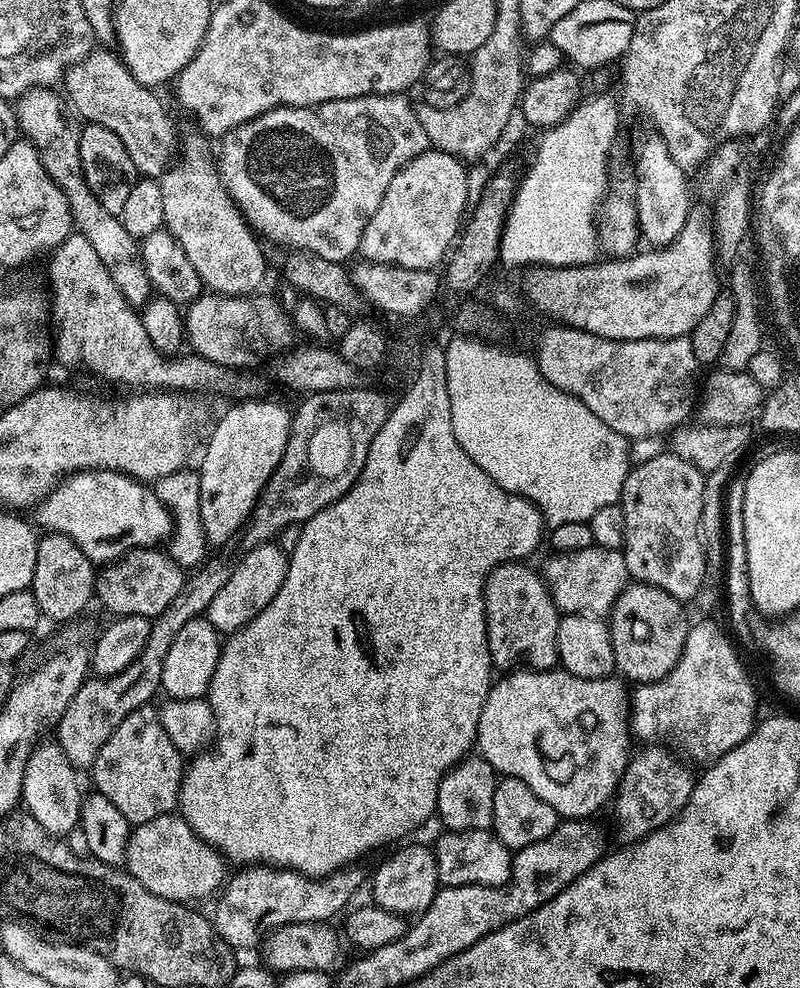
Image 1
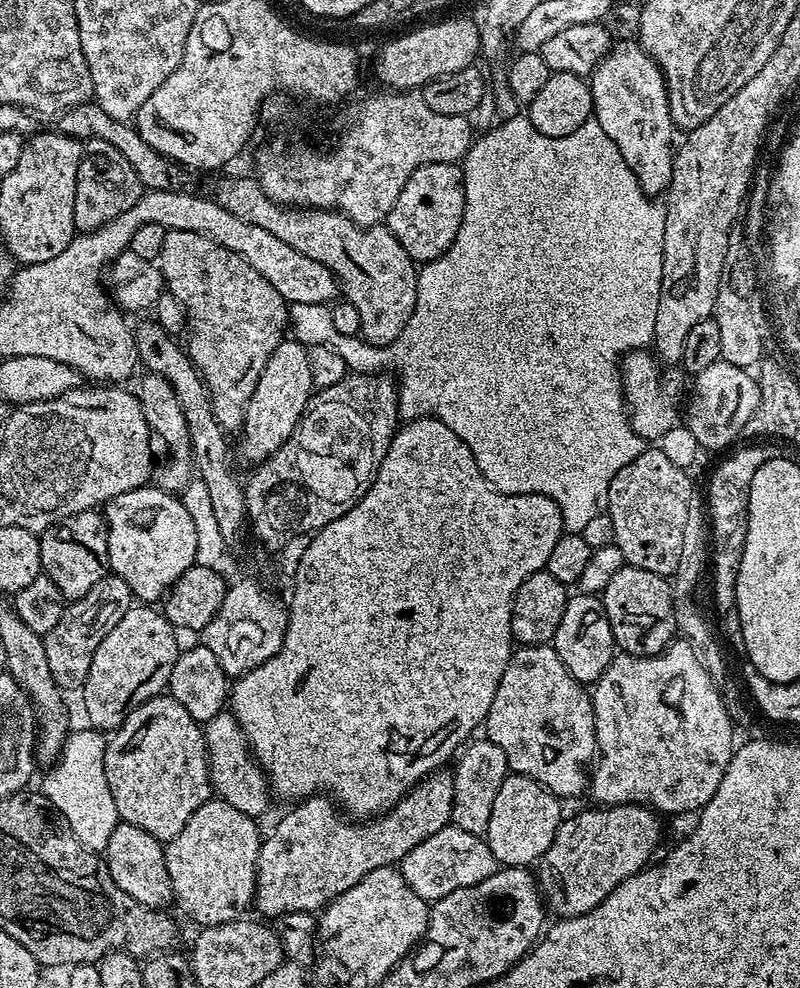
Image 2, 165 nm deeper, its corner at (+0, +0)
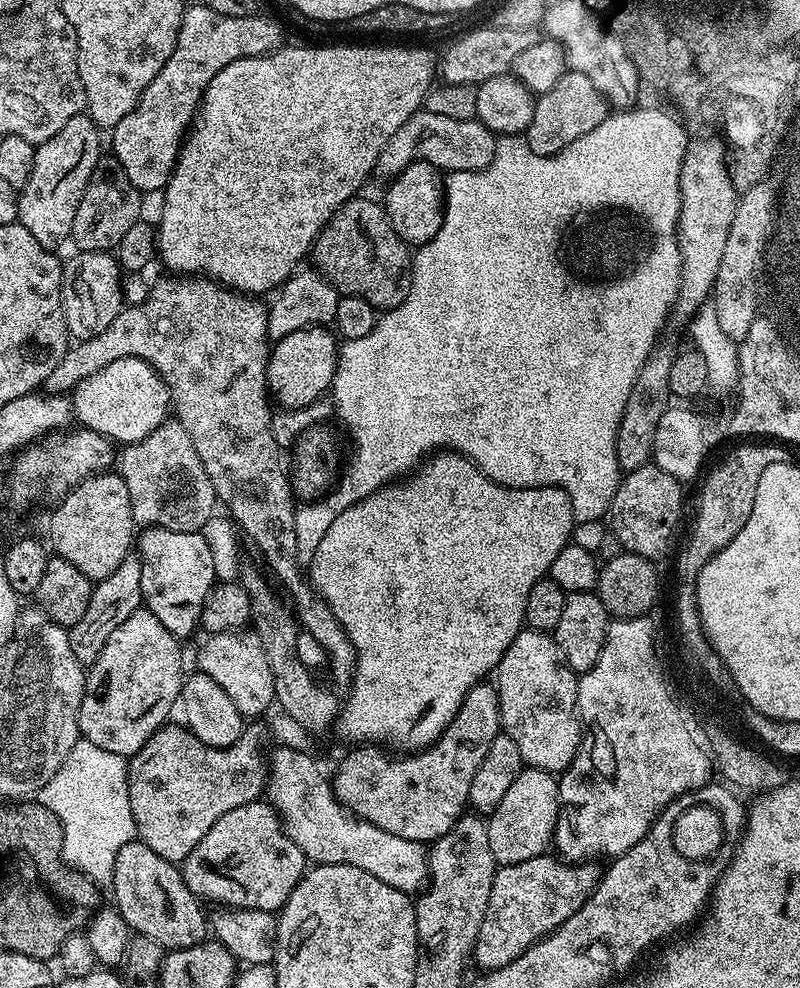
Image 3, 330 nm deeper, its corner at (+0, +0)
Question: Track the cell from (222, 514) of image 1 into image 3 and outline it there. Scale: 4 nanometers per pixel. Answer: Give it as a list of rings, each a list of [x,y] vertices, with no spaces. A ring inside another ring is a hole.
[[[308,327],[286,334],[271,345],[268,353],[268,390],[281,409],[308,408],[332,386],[336,373],[338,340],[327,327]]]

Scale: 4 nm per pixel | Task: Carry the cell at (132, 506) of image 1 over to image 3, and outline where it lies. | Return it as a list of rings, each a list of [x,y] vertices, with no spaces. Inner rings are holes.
[[[144,528],[138,536],[138,555],[142,562],[142,598],[143,607],[170,630],[177,638],[185,638],[200,628],[200,615],[204,613],[204,600],[212,593],[218,574],[214,570],[214,558],[206,542],[203,531],[183,532],[165,528]]]

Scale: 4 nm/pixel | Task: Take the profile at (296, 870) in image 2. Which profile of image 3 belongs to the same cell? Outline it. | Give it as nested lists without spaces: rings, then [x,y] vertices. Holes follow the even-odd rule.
[[[481,682],[466,694],[448,729],[427,748],[411,754],[393,754],[371,742],[345,754],[330,783],[334,794],[360,819],[422,845],[446,834],[465,815],[474,773],[482,766],[490,742],[501,735],[500,703],[495,683]]]

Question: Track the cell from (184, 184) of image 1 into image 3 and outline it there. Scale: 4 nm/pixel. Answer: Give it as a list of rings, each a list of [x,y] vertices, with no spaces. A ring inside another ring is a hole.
[[[191,274],[168,279],[172,280],[160,280],[156,285],[153,283],[147,298],[141,304],[127,305],[116,315],[114,322],[102,330],[102,334],[69,346],[62,362],[58,362],[52,371],[51,391],[56,394],[71,393],[78,382],[90,378],[90,374],[98,374],[102,366],[110,366],[110,362],[118,362],[118,358],[146,361],[166,382],[168,395],[174,401],[175,419],[179,420],[186,434],[190,434],[190,442],[194,442],[194,450],[198,450],[198,458],[202,458],[202,466],[206,466],[206,474],[210,474],[217,501],[223,507],[224,504],[228,507],[227,515],[231,523],[235,527],[237,524],[248,535],[249,542],[264,559],[263,567],[270,573],[271,579],[283,589],[286,596],[288,591],[287,599],[301,629],[316,639],[317,646],[328,655],[333,670],[347,677],[356,666],[354,646],[338,618],[334,618],[331,606],[312,587],[309,577],[302,571],[302,564],[300,568],[296,561],[298,537],[297,505],[292,504],[294,485],[285,461],[284,464],[280,461],[282,448],[276,443],[272,429],[274,412],[272,408],[268,409],[269,309],[264,304],[260,305],[259,299],[242,292],[233,292],[214,280]]]

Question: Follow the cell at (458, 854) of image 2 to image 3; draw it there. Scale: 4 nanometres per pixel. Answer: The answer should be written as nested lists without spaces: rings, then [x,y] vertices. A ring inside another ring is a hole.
[[[296,748],[271,749],[266,800],[277,812],[284,832],[304,852],[305,861],[318,864],[349,864],[374,874],[394,890],[416,894],[428,883],[428,848],[425,845],[386,834],[344,807],[334,794],[329,777],[320,773],[316,760]]]

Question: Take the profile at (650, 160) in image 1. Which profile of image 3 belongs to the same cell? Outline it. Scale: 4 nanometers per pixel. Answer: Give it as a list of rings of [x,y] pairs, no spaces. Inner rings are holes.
[[[562,3],[552,8],[550,12],[542,12],[543,35],[549,40],[559,40],[560,46],[564,51],[565,61],[569,64],[571,71],[580,72],[586,78],[590,78],[590,82],[594,82],[594,86],[604,95],[609,105],[616,110],[627,110],[637,103],[636,95],[642,88],[642,81],[638,70],[635,69],[634,62],[630,60],[630,55],[626,54],[626,46],[611,30],[608,34],[601,31],[593,20],[589,19],[588,12],[576,3]]]

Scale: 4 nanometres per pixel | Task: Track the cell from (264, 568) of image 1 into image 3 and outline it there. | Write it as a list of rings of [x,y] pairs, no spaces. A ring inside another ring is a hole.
[[[255,631],[214,632],[207,639],[208,641],[196,652],[195,667],[199,671],[205,672],[210,678],[214,678],[214,682],[218,682],[218,686],[222,686],[222,690],[226,690],[230,702],[234,702],[234,706],[241,716],[245,718],[263,717],[260,715],[268,707],[273,707],[276,691],[274,690],[274,674],[270,670],[270,661],[266,659],[266,650],[262,650],[262,642],[256,637]]]

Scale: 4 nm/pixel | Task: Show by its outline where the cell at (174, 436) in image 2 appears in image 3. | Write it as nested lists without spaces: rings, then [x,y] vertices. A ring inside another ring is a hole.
[[[175,418],[165,420],[139,444],[123,445],[118,452],[118,471],[130,494],[132,519],[144,528],[198,532],[217,511],[218,501],[210,474],[206,474],[206,466],[202,466],[190,434],[186,434]]]

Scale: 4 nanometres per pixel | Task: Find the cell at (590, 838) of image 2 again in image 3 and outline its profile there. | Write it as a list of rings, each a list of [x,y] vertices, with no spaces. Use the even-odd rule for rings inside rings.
[[[551,855],[497,867],[494,886],[490,886],[490,902],[474,949],[474,964],[476,960],[480,970],[501,968],[514,962],[514,958],[518,958],[518,954],[522,954],[535,940],[548,936],[566,922],[570,914],[577,912],[600,883],[602,868],[599,863],[569,862]]]

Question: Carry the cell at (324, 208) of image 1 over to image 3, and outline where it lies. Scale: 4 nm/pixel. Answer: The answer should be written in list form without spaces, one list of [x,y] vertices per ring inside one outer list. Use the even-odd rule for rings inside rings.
[[[423,110],[416,112],[390,138],[390,142],[382,150],[380,160],[376,163],[376,172],[385,178],[397,176],[406,170],[408,164],[416,160],[425,160],[439,168],[441,173],[450,172],[477,172],[490,162],[496,153],[496,133],[490,131],[479,120],[459,120],[445,118],[443,114],[430,114]]]

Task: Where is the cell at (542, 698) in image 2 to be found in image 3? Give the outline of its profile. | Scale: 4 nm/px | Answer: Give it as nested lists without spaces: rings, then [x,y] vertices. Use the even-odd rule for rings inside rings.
[[[520,631],[496,665],[494,683],[503,735],[514,738],[525,765],[563,773],[582,743],[582,721],[576,706],[578,676],[564,663],[555,639],[547,632]]]

